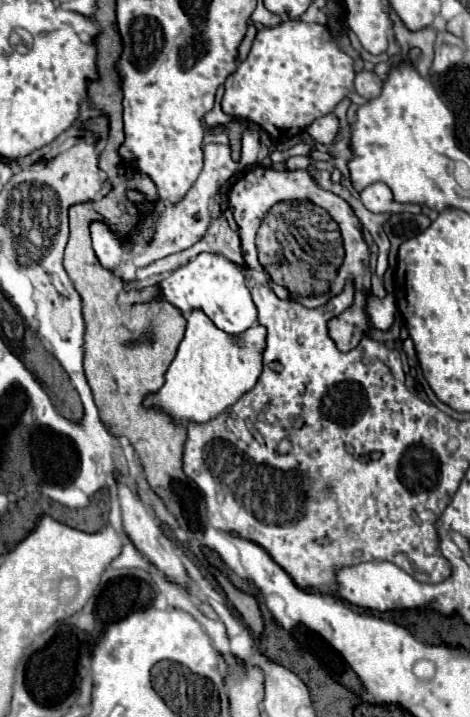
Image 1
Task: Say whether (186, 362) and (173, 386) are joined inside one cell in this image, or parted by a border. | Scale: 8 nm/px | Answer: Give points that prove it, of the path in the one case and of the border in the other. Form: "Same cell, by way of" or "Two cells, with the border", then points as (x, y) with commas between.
Same cell, by way of (186, 375)

